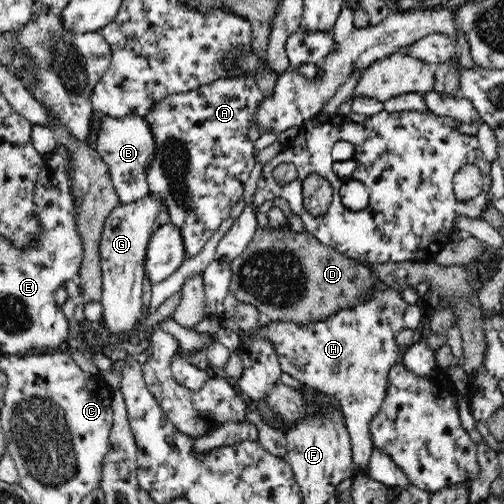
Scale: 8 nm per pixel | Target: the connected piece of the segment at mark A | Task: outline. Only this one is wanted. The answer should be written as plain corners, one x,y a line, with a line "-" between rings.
220,78
188,92
167,94
156,101
148,114
142,117
154,137
154,158
145,172
147,195
161,200
168,213
169,223
180,229
183,249
188,259
204,248
204,244
220,228
220,224
230,218
234,205
243,198
244,186
257,161
249,130
264,98
266,96
255,79

